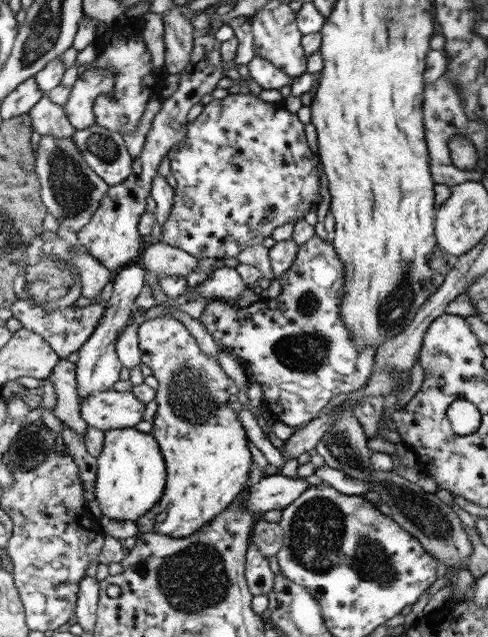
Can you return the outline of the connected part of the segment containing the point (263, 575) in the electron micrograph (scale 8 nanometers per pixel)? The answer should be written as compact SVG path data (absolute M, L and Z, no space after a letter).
M252 543L247 559L247 579L251 586L251 593L255 596L269 595L274 591L277 576L271 571L269 557L259 549L257 544Z

